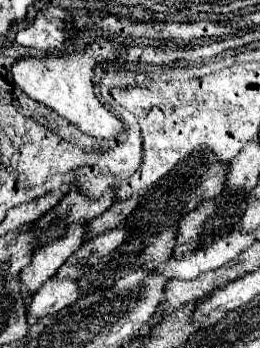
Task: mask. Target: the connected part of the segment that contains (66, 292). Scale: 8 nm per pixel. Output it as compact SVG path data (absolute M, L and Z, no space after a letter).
M51 278L35 296L33 302L27 306L27 318L43 318L49 314L55 314L59 310L63 310L65 306L69 306L71 302L75 302L79 298L79 288L75 284L75 280L65 278L65 280L57 280Z

